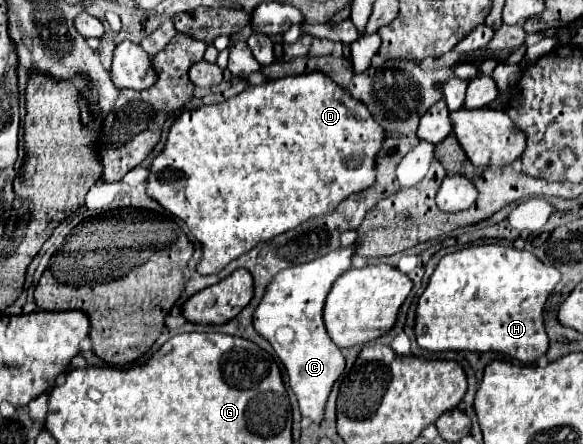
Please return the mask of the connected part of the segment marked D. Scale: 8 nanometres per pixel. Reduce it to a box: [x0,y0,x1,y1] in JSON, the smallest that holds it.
[147,71,385,275]

